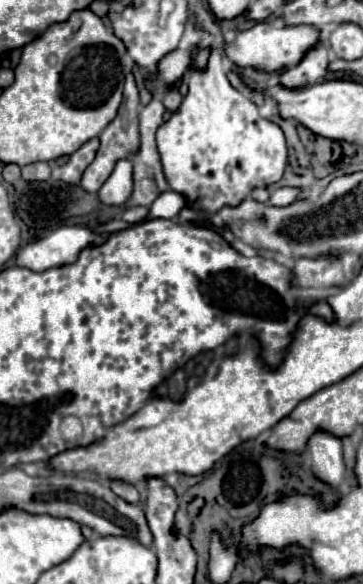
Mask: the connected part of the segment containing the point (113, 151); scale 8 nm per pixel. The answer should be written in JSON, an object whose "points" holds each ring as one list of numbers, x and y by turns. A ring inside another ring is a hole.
{"points":[[128,73,128,75,126,75,124,99,122,99,120,111,118,111,116,119,110,121,108,127,102,131,102,135,100,135,100,149,98,149,98,153,96,153,96,159,94,159,94,163,92,163,92,165,84,171,84,175,82,175,80,185,84,187,84,191,88,191,88,193,96,193,96,191,104,185,104,181,110,177,110,173,114,171,114,165,116,165,120,159,124,159,124,157,136,153,136,147,140,147,140,133,138,133,138,107,140,107,138,87,136,87,136,83,134,83,132,73]]}

